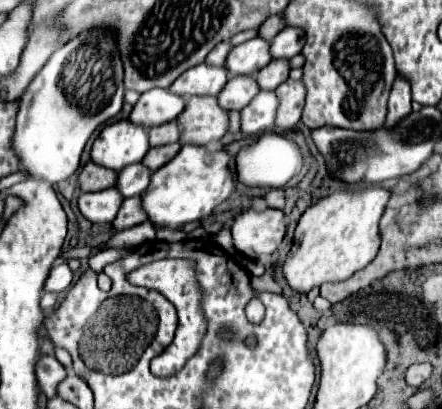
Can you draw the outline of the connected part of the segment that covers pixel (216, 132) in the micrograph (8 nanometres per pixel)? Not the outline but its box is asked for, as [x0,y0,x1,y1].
[177,96,229,144]

